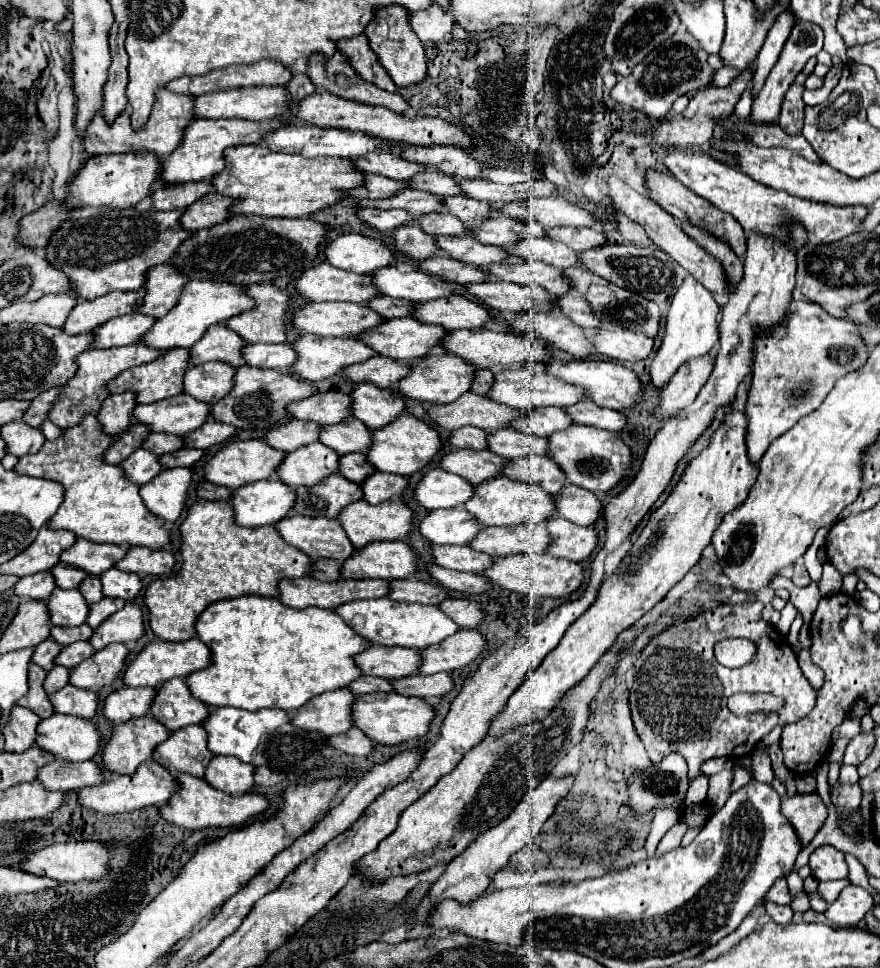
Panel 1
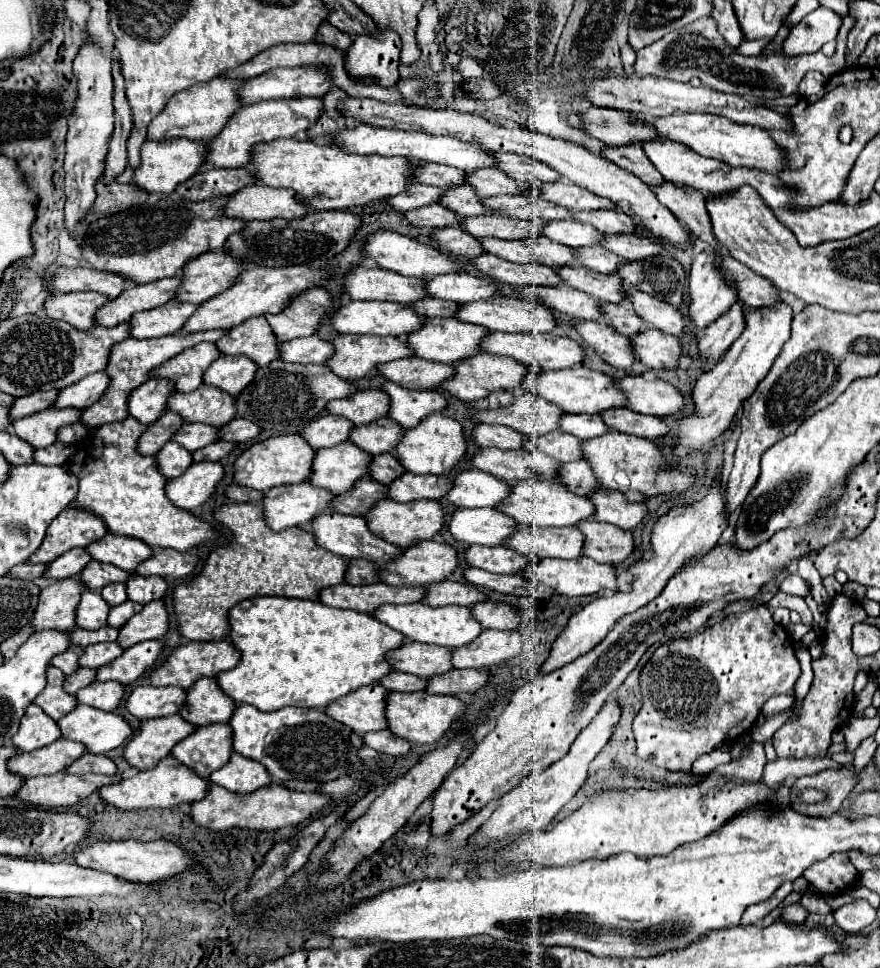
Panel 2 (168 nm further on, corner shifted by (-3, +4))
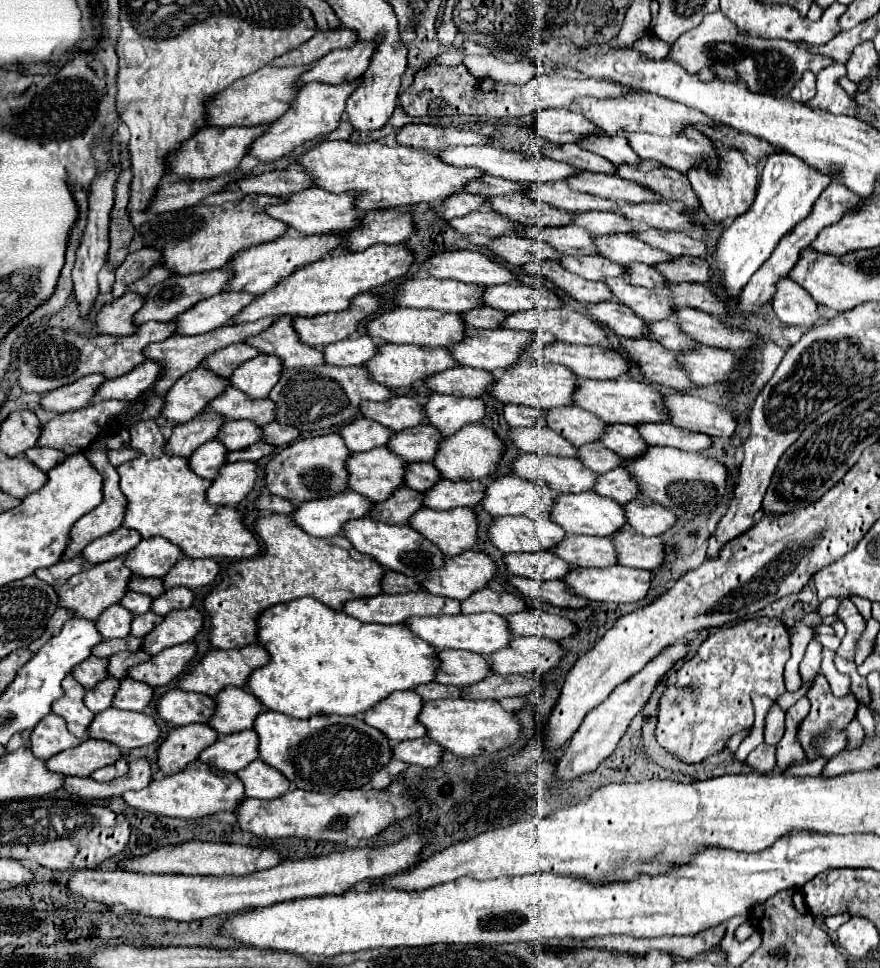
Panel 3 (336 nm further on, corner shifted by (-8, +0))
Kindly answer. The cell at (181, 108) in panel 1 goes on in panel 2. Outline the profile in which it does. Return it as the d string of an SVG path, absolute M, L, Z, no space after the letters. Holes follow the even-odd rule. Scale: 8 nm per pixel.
M211 79L207 83L193 85L191 89L183 89L167 101L165 109L151 121L147 129L147 139L153 141L165 141L171 137L187 137L189 141L209 141L215 133L223 129L223 125L229 121L229 117L241 107L237 99L237 89L241 79Z

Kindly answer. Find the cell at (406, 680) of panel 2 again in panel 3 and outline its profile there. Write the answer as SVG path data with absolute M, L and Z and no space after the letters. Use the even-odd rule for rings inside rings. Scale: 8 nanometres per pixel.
M432 681L432 683L428 683L428 685L418 685L414 691L416 691L418 695L422 695L424 701L432 701L432 699L450 699L450 697L458 699L460 693L462 693L460 687L448 687L448 685L436 683L436 681Z

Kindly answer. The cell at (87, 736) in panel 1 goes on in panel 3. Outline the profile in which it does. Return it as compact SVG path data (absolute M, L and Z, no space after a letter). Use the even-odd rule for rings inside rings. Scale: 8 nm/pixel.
M112 707L94 717L90 737L116 743L120 749L128 751L156 743L160 739L160 727L146 713L120 711Z

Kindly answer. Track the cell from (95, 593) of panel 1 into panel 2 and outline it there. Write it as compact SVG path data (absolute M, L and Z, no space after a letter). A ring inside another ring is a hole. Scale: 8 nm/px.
M105 585L101 589L101 597L109 603L109 605L119 605L127 599L125 595L125 585Z

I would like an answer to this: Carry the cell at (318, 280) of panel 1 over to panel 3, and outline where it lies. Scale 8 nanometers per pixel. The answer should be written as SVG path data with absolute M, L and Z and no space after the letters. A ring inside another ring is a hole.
M406 279L398 287L396 301L402 307L466 313L484 307L484 289L484 285L468 285L454 279Z

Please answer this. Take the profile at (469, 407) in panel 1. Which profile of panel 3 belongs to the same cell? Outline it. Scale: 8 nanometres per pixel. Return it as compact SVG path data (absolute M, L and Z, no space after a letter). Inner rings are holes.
M576 405L550 409L546 415L546 421L548 421L550 429L554 429L556 433L560 433L568 441L572 441L576 447L598 441L608 427L608 423L600 421L600 417L580 409Z

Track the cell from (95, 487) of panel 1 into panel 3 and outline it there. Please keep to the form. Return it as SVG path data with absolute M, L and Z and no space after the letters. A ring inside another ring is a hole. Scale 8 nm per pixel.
M138 421L130 429L130 445L140 449L142 455L118 467L120 489L128 499L124 527L136 529L144 539L166 537L176 543L186 557L228 557L228 559L250 559L260 551L256 535L244 525L244 513L234 507L210 505L206 491L212 481L196 477L186 457L166 455L160 427L156 421Z

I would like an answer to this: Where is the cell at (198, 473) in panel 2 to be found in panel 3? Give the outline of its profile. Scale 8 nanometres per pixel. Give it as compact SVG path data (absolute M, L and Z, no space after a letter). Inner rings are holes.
M250 461L228 463L220 469L220 475L208 489L208 501L212 505L238 505L254 489L258 477L258 465Z

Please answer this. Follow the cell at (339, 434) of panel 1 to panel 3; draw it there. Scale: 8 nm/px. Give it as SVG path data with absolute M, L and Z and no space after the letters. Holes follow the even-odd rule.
M426 423L396 433L396 437L390 439L388 447L408 463L432 461L434 455L438 453L442 439L444 437L438 433L438 429Z

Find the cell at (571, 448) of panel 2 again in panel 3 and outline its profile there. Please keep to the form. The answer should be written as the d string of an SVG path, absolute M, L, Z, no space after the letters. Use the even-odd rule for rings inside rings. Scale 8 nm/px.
M588 443L578 447L578 459L596 473L608 473L622 465L622 457L616 457L616 453L598 443Z

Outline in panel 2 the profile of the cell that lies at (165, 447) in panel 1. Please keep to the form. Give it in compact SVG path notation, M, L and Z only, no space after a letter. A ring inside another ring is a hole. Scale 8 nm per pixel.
M183 423L183 427L179 427L179 431L175 433L175 437L171 437L171 441L179 443L181 447L185 447L187 451L195 451L199 447L205 447L209 443L217 441L217 429L211 425L203 425L203 423Z

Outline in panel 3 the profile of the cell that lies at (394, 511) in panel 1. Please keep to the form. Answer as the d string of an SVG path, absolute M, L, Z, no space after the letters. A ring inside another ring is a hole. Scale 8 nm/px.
M424 507L412 515L410 527L436 543L446 557L470 551L478 543L478 515L470 507L456 507L448 511Z

